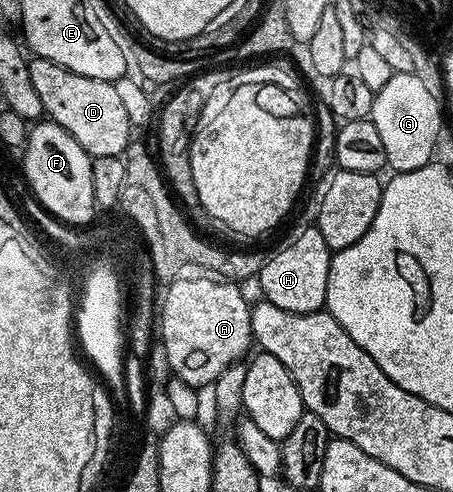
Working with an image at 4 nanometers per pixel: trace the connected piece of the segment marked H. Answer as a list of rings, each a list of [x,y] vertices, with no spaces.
[[[314,227],[304,229],[285,249],[277,251],[273,257],[269,256],[260,268],[258,284],[262,292],[263,300],[270,302],[274,307],[282,307],[282,311],[294,311],[295,313],[319,313],[325,308],[328,300],[328,276],[330,275],[330,263],[333,250],[328,248],[326,239]]]

